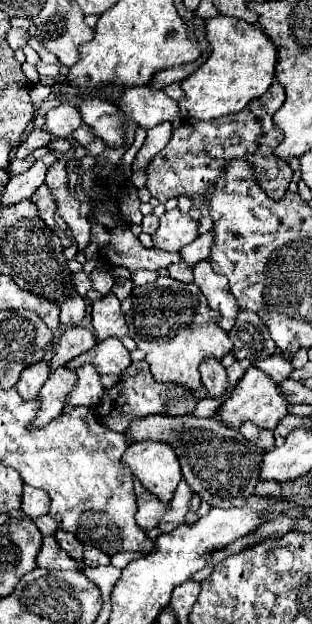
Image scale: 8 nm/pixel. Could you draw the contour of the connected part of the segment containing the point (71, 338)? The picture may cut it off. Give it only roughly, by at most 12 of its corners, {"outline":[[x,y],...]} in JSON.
{"outline":[[82,325],[68,327],[54,349],[50,369],[90,351],[96,337]]}

